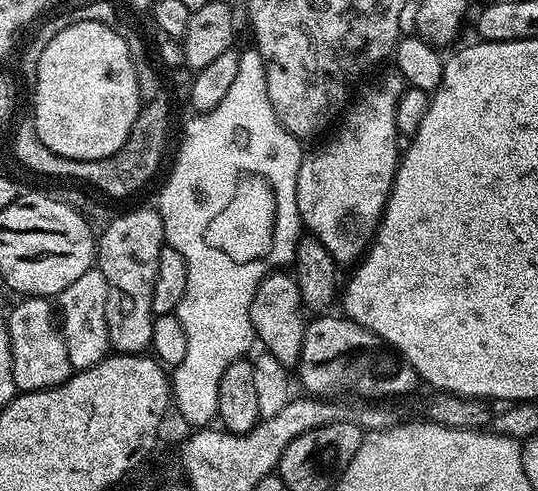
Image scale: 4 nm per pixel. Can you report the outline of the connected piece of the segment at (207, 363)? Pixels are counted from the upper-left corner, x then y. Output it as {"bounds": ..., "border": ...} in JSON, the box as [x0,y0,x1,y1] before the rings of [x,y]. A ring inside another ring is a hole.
{"bounds":[157,52,304,428],"border":[[[258,52],[252,58],[240,57],[237,77],[221,104],[207,114],[196,113],[186,119],[186,145],[178,170],[169,170],[167,183],[159,190],[157,209],[163,221],[166,245],[177,248],[185,256],[189,280],[185,283],[185,297],[175,309],[185,330],[188,351],[185,358],[170,371],[173,406],[191,428],[207,428],[216,421],[217,386],[229,364],[244,357],[251,342],[256,341],[251,327],[249,308],[259,287],[259,281],[272,270],[290,267],[295,260],[295,249],[301,237],[301,223],[297,212],[297,176],[303,163],[304,147],[277,120],[265,84],[265,64]]]}

